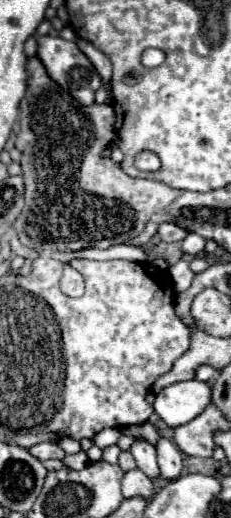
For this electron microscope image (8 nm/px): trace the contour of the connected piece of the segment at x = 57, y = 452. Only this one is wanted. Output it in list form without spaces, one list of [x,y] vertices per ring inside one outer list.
[[[43,441],[43,443],[37,443],[29,449],[29,453],[41,461],[47,461],[47,459],[63,459],[65,457],[65,451],[55,443],[55,441]]]

